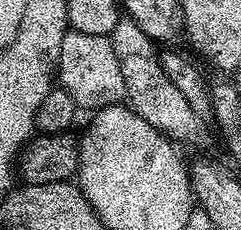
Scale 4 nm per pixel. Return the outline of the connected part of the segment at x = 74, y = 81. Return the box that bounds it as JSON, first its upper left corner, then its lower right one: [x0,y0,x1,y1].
[56,30,126,111]

